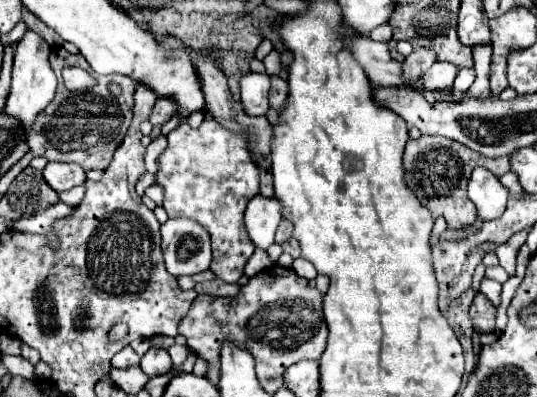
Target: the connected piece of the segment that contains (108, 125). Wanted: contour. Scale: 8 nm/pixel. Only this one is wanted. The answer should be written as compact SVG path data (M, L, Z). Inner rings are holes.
M54 47L50 55L52 69L58 77L58 89L54 101L36 117L32 129L30 129L30 149L34 155L42 155L48 161L66 161L66 163L80 163L86 171L88 169L106 169L112 161L114 151L122 143L128 125L132 121L132 105L134 105L134 91L136 85L128 77L116 77L106 75L98 77L98 85L84 93L72 93L64 87L60 71L64 67L82 67L86 71L92 71L90 65L82 55L72 55L64 47ZM110 83L120 85L122 93L112 95Z

